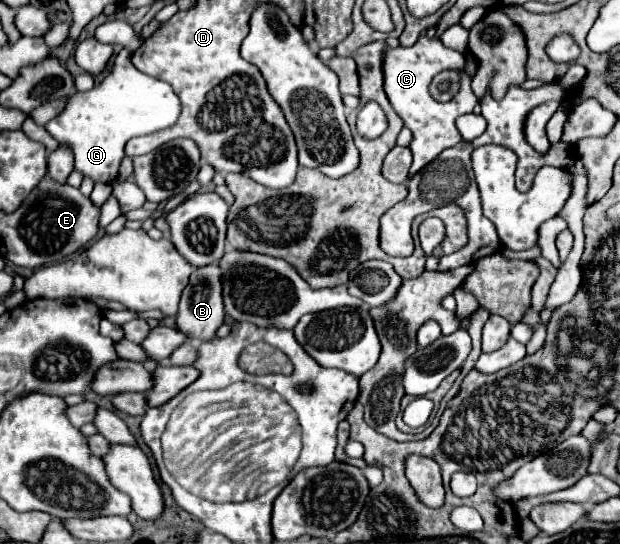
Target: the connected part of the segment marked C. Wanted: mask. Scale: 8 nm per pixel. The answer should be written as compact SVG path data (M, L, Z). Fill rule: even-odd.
M420 36L420 40L410 48L400 46L400 48L392 48L386 52L386 58L384 58L386 96L388 96L394 112L404 120L404 126L410 128L414 134L414 140L410 144L410 150L414 154L414 162L410 166L410 176L420 172L444 148L452 148L458 142L462 142L462 136L456 128L456 118L462 114L470 114L474 110L474 106L478 104L478 98L470 88L470 78L462 76L462 88L448 104L436 102L430 96L428 86L430 86L432 78L438 74L438 64L440 64L440 70L456 70L456 68L464 68L464 62L466 62L466 56L462 52L442 46L442 42L438 38L426 38L426 36Z

